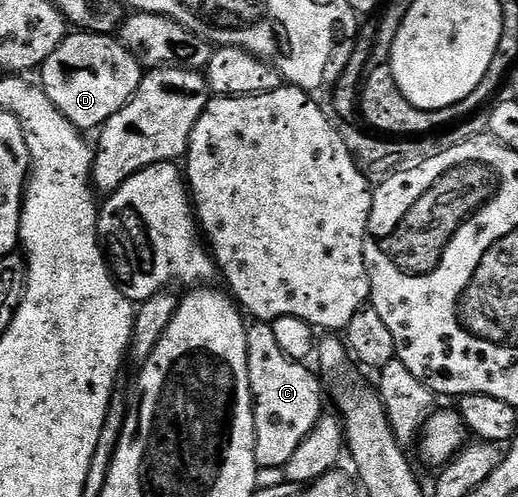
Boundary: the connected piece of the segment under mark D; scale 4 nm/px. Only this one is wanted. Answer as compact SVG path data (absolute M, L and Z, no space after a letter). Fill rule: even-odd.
M69 32L65 39L47 56L39 68L39 85L47 92L51 104L71 120L82 132L96 131L104 126L115 112L119 112L135 96L143 77L143 67L121 43L120 37L111 34Z

